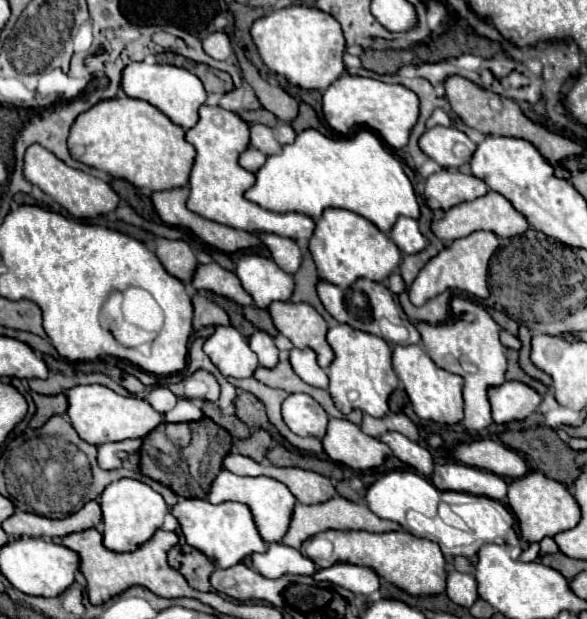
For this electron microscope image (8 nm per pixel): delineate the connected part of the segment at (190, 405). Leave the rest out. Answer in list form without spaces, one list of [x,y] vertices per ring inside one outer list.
[[[178,398],[178,404],[164,414],[164,422],[194,422],[202,418],[200,404],[188,398]]]

